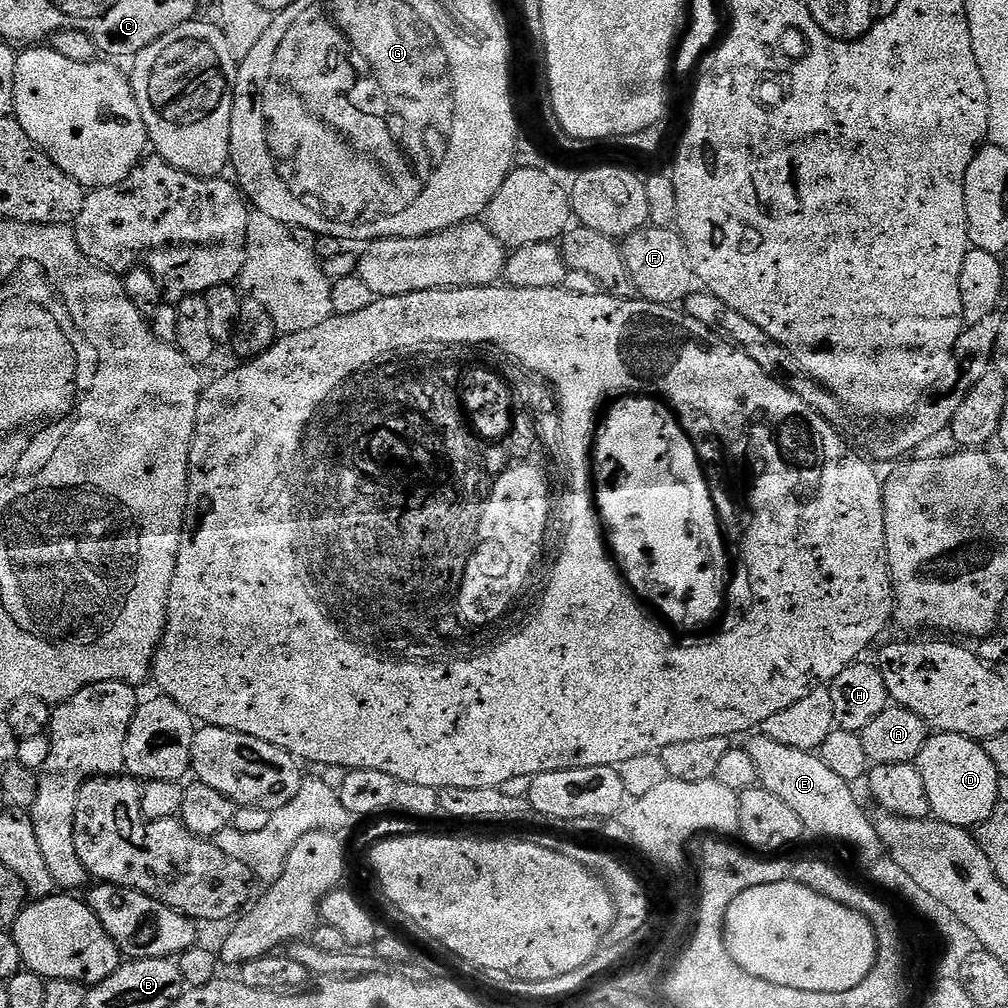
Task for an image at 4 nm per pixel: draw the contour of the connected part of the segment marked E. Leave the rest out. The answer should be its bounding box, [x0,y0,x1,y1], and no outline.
[746,734,882,862]

